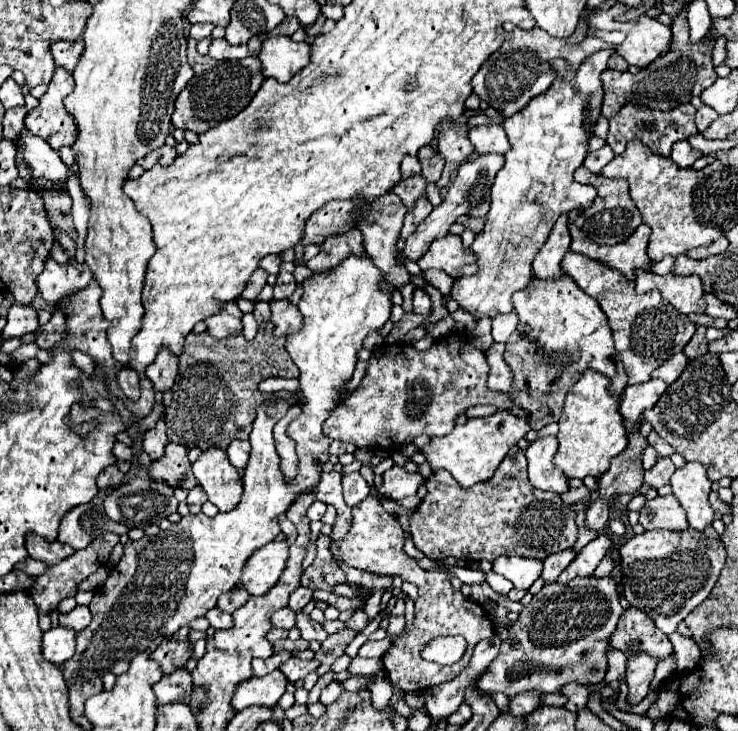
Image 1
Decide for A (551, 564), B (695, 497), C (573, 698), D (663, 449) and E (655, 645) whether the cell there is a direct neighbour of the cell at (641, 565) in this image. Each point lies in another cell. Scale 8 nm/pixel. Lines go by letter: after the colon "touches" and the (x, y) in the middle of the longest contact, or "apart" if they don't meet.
A: apart
B: touches (699, 529)
C: apart
D: apart
E: touches (651, 619)

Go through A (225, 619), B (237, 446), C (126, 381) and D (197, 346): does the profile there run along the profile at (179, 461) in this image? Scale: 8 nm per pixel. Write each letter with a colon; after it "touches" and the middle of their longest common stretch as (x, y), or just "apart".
A: apart
B: apart
C: apart
D: touches (180, 444)

